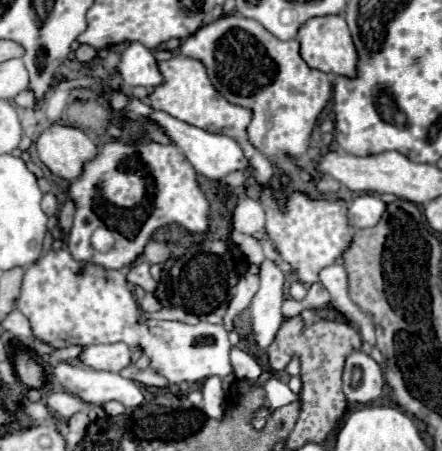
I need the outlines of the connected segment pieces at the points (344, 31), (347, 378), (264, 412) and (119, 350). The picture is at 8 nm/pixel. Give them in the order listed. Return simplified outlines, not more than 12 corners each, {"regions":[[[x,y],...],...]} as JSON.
{"regions":[[[342,15],[298,29],[300,57],[314,69],[356,75],[356,47]],[[362,349],[346,357],[342,389],[352,403],[380,397],[384,375]],[[266,405],[256,409],[250,425],[262,431],[270,419],[270,409]],[[124,343],[90,345],[80,359],[90,369],[118,373],[132,365]]]}

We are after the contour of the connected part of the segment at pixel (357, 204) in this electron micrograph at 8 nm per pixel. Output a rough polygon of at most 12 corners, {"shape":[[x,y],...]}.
{"shape":[[360,195],[350,203],[354,229],[374,227],[386,203],[378,195]]}

